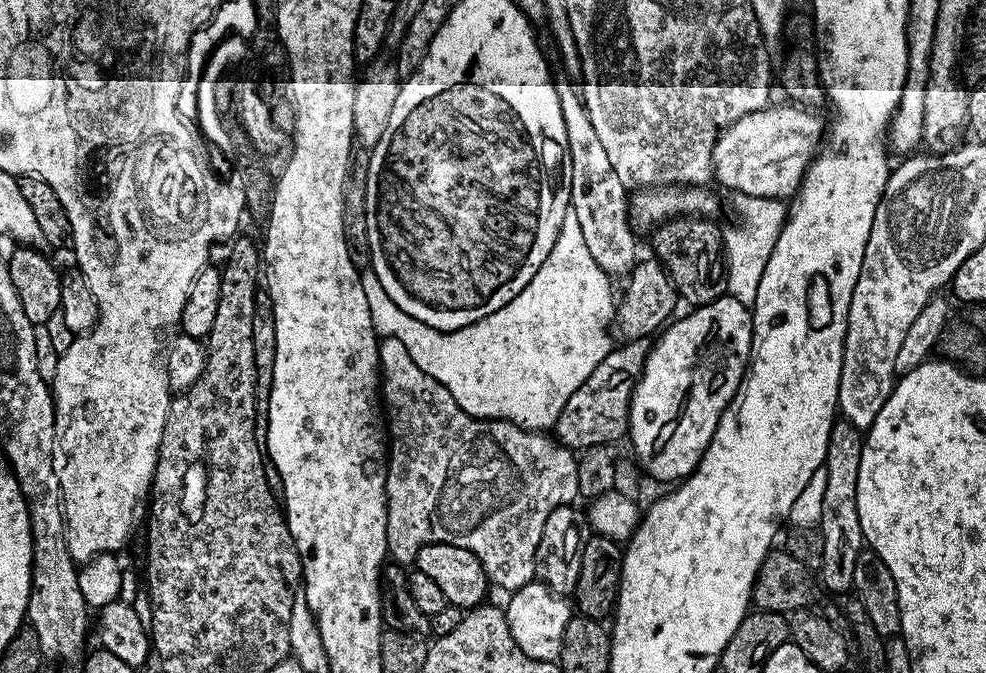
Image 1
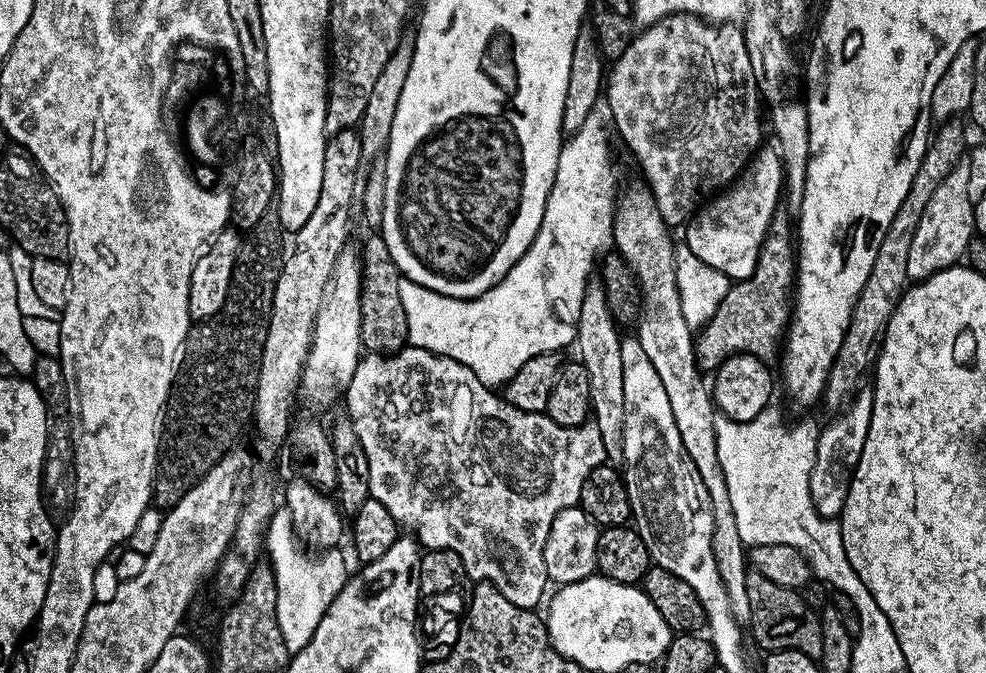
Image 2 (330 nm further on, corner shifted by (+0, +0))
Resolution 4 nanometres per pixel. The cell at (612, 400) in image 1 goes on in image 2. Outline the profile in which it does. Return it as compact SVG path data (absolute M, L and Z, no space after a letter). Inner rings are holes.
M778 210L772 215L759 254L754 257L753 264L756 265L752 273L729 287L726 298L722 298L711 320L695 333L696 366L701 373L715 373L722 361L729 360L739 352L758 358L764 366L777 363L790 323L796 261L793 217L787 211Z

